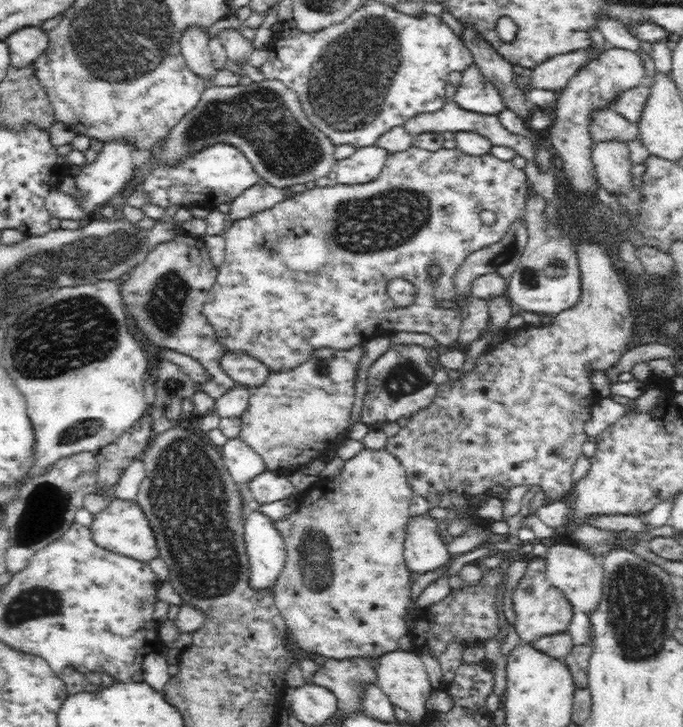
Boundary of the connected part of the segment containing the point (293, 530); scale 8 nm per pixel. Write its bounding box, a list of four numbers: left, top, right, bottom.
[272,447,417,661]

